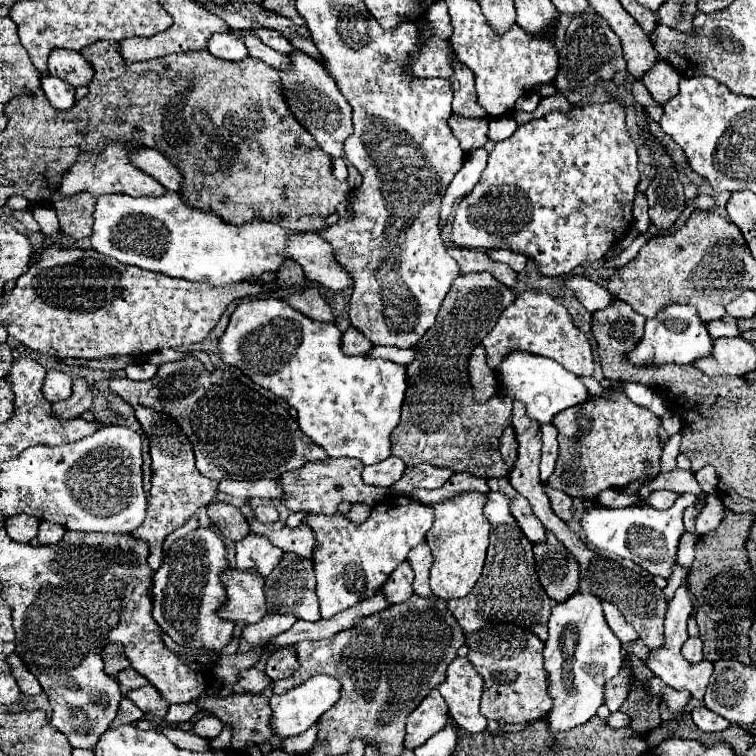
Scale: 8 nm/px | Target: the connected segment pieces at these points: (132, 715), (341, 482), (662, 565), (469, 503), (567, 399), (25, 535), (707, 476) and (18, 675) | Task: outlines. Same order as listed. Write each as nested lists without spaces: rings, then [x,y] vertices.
[[[122,698],[120,702],[120,708],[118,708],[118,716],[110,722],[110,726],[122,726],[122,724],[132,724],[136,720],[144,718],[144,712],[134,706],[134,702],[130,702],[128,698]]]
[[[326,458],[326,462],[306,462],[300,470],[292,470],[276,478],[280,486],[284,486],[284,498],[280,500],[292,512],[316,512],[324,516],[332,516],[338,512],[340,502],[364,502],[368,506],[376,506],[388,498],[388,488],[374,488],[362,482],[364,464],[352,458]]]
[[[689,493],[680,494],[676,502],[668,510],[654,510],[652,506],[630,506],[630,508],[602,508],[590,506],[584,508],[580,526],[590,544],[598,550],[606,550],[616,556],[624,556],[634,560],[650,574],[660,574],[664,578],[670,576],[670,568],[676,560],[676,546],[680,536],[684,534],[682,514],[684,508],[695,503],[695,496]]]
[[[464,492],[450,500],[432,504],[436,520],[426,534],[426,542],[434,556],[434,564],[430,568],[430,588],[432,594],[442,600],[464,598],[482,574],[490,532],[490,522],[482,514],[484,502],[486,494]]]
[[[512,350],[512,354],[506,354],[504,362],[496,368],[496,374],[500,392],[514,402],[522,402],[526,406],[528,418],[538,424],[550,424],[558,412],[585,402],[590,397],[578,376],[564,370],[556,360],[536,354],[524,354],[522,350]]]
[[[16,514],[6,520],[8,536],[18,542],[32,540],[38,534],[38,526],[40,526],[40,520],[32,518],[30,514]]]
[[[707,465],[697,473],[695,478],[705,493],[715,493],[718,489],[718,477],[713,466]]]
[[[10,654],[10,656],[8,656],[8,662],[10,662],[10,666],[12,666],[12,674],[14,674],[14,678],[16,678],[16,682],[18,682],[20,690],[22,690],[22,694],[26,694],[26,696],[36,696],[36,694],[42,692],[42,686],[40,686],[40,682],[36,680],[36,676],[34,676],[32,672],[28,672],[28,668],[24,666],[24,662],[22,662],[16,654]]]

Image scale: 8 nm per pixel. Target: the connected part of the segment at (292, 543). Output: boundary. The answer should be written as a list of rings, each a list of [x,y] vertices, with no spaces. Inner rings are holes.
[[[248,502],[240,508],[240,512],[246,516],[252,532],[266,536],[274,546],[282,548],[284,552],[296,552],[298,556],[310,558],[310,554],[314,550],[314,544],[316,544],[310,526],[300,524],[296,528],[288,528],[285,523],[280,521],[273,524],[260,522],[258,518],[252,516],[252,506]]]

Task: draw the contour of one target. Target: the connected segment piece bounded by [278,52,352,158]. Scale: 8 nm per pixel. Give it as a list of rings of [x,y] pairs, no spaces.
[[[304,52],[286,56],[290,60],[290,70],[278,70],[278,84],[290,112],[314,136],[314,140],[326,154],[330,154],[332,158],[344,156],[344,142],[352,134],[352,108],[348,106],[348,100],[336,86],[332,74],[328,74],[328,70],[324,70],[318,60],[310,58]]]

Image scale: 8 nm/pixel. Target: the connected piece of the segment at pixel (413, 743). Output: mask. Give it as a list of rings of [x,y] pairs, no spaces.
[[[432,690],[424,702],[408,716],[406,724],[406,748],[418,748],[422,746],[430,736],[434,736],[438,730],[446,726],[448,718],[448,706],[438,690]]]

